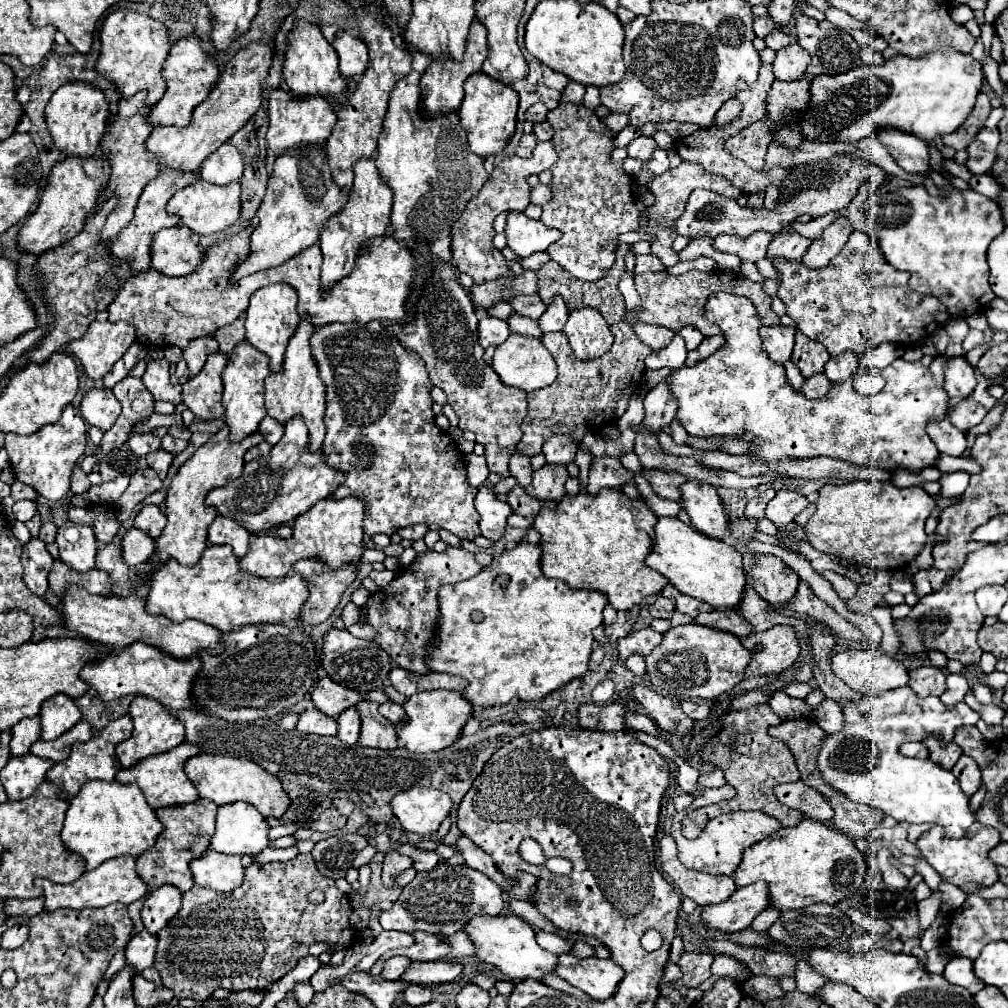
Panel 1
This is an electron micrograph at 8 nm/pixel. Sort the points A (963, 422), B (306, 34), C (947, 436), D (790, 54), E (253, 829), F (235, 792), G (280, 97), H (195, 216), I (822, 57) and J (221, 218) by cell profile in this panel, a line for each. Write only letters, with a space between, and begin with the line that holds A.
A
B
C
D
E
F
G
H J
I

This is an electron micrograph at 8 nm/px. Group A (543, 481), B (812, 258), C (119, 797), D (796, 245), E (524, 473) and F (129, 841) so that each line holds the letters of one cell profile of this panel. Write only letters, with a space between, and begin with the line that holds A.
A
B
C F
D
E

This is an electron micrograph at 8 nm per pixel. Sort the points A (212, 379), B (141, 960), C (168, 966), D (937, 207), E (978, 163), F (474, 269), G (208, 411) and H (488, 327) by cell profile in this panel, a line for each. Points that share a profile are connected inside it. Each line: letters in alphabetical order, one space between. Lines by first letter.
A G
B
C
D
E
F
H

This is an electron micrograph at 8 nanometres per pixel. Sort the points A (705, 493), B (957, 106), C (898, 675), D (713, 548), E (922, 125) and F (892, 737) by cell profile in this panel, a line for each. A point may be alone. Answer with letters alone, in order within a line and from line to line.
A
B E
C
D
F

